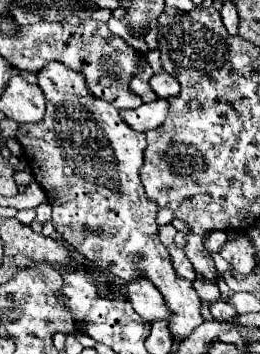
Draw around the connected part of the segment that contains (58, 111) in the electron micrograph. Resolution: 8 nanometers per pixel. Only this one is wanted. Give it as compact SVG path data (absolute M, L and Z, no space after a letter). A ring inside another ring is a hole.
M49 63L37 75L39 87L47 99L47 111L43 121L39 123L23 123L17 131L17 141L23 147L25 159L35 181L43 187L49 205L53 207L53 225L63 235L63 239L87 261L99 269L109 273L119 285L127 285L131 279L145 275L165 297L173 317L169 321L169 329L175 337L187 337L195 327L203 323L201 317L201 299L193 289L193 283L181 279L171 263L167 247L159 241L159 225L157 211L159 205L147 199L143 191L143 183L139 179L139 167L143 165L145 151L145 133L139 133L121 119L117 109L101 99L89 95L85 87L85 79L81 73L69 69L63 63Z

